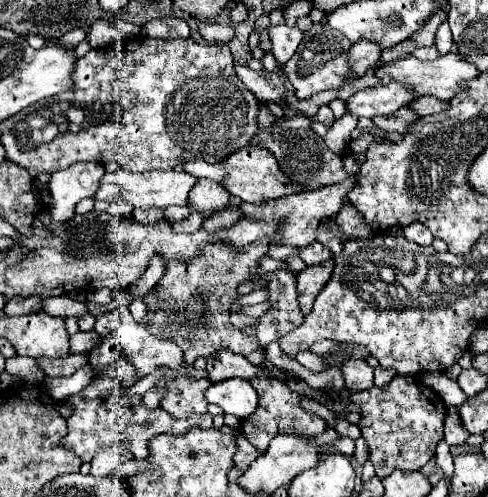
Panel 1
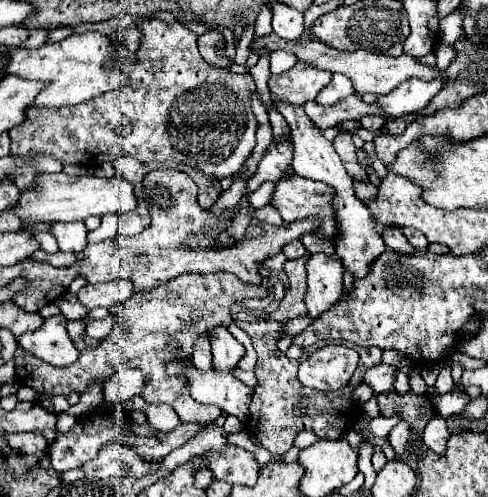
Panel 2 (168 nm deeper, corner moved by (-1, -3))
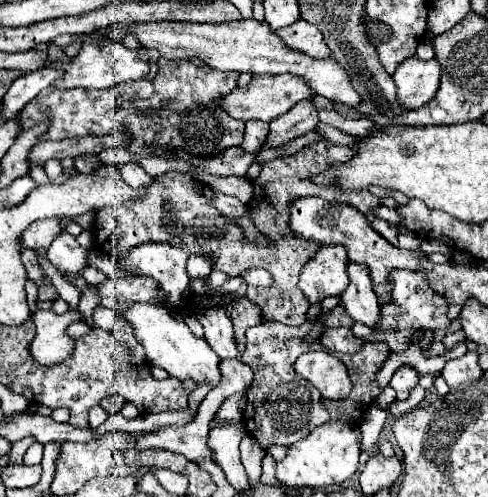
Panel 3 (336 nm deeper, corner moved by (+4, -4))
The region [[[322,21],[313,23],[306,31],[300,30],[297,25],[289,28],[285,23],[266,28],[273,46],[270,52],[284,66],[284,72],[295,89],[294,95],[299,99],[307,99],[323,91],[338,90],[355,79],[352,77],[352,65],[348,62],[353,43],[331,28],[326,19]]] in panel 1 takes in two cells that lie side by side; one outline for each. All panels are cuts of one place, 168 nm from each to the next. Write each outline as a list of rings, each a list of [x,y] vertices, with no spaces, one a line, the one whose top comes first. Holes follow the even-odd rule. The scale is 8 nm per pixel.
[[[326,19],[322,21],[313,23],[309,30],[304,31],[295,54],[284,64],[284,72],[295,89],[294,95],[299,99],[307,99],[323,91],[338,90],[355,79],[352,77],[352,65],[348,62],[353,43],[331,28]]]
[[[270,25],[266,28],[269,33],[269,40],[271,40],[271,51],[275,60],[283,65],[289,62],[295,54],[304,31],[300,30],[298,26],[289,28],[288,25]]]

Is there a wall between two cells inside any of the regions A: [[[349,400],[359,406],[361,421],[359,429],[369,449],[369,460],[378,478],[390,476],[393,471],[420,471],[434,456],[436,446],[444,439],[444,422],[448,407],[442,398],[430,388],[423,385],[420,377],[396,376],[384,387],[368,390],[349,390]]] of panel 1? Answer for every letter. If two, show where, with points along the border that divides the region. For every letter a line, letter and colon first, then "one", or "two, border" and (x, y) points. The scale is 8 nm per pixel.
A: one

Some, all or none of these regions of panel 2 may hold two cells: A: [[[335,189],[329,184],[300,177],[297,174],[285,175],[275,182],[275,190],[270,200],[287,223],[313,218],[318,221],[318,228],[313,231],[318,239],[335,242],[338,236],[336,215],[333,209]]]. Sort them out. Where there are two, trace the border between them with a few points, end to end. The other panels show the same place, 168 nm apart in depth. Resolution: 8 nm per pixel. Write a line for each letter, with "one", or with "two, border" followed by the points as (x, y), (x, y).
A: one

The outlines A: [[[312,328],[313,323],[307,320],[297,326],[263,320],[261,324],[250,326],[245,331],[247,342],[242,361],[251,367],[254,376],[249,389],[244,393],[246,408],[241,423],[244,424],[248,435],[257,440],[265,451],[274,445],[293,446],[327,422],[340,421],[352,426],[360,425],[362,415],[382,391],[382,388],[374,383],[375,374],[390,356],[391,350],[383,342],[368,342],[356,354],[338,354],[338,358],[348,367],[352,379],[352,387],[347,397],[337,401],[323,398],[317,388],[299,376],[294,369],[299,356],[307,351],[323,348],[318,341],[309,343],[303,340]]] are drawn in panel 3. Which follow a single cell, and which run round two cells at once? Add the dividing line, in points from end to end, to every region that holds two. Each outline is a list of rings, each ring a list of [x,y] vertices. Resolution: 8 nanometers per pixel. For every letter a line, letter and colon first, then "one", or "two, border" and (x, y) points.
A: one

